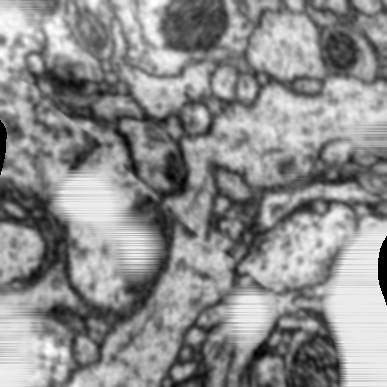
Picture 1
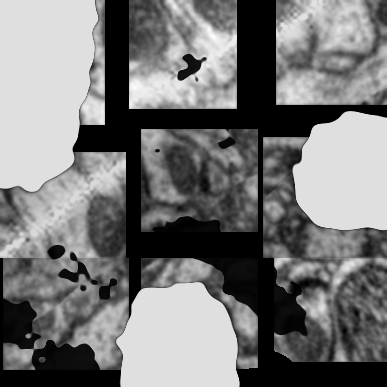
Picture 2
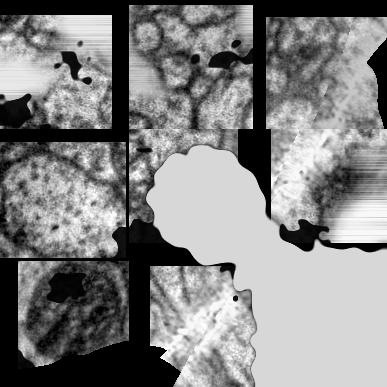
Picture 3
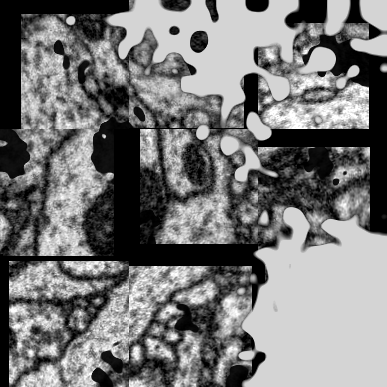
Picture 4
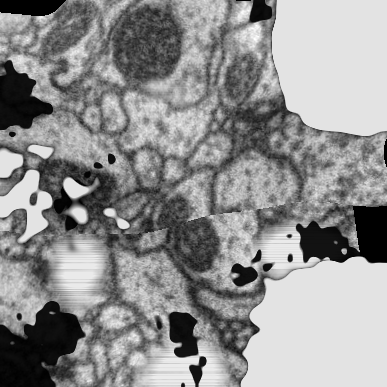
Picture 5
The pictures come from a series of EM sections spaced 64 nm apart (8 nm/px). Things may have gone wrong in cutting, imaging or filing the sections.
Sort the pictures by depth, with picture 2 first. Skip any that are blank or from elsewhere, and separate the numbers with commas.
2, 5, 4, 1, 3

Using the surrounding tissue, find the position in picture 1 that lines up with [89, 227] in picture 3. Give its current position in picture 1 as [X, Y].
[278, 267]

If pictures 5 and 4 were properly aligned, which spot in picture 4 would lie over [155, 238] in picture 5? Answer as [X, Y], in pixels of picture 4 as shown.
[179, 192]

